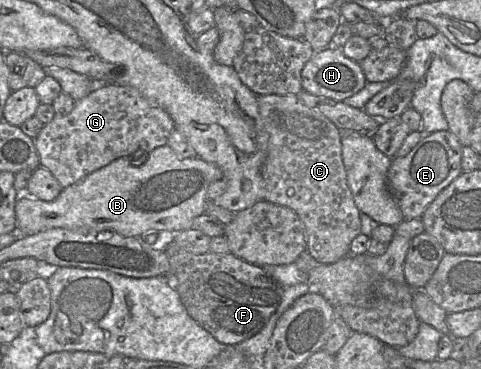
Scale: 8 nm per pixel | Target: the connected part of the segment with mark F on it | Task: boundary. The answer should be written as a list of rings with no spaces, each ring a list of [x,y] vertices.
[[[172,241],[165,250],[170,264],[170,279],[189,316],[225,345],[236,345],[257,334],[267,324],[282,301],[284,287],[261,266],[248,263],[231,253],[193,254]]]

